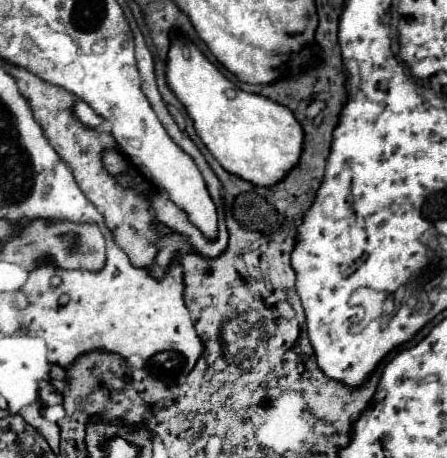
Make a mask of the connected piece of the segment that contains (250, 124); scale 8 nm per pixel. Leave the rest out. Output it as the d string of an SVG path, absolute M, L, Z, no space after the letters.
M178 38L172 40L168 52L166 78L168 78L168 86L178 96L178 100L186 106L190 118L194 120L194 128L200 140L220 162L220 166L230 174L236 174L242 180L248 180L256 186L274 186L274 182L282 182L282 178L286 178L286 170L290 170L290 166L298 162L298 154L302 154L302 126L298 126L294 114L290 114L290 110L286 110L286 106L282 104L276 104L264 96L248 94L242 90L236 90L236 96L228 98L226 90L236 86L226 76L222 76L218 68L192 42L178 40Z

